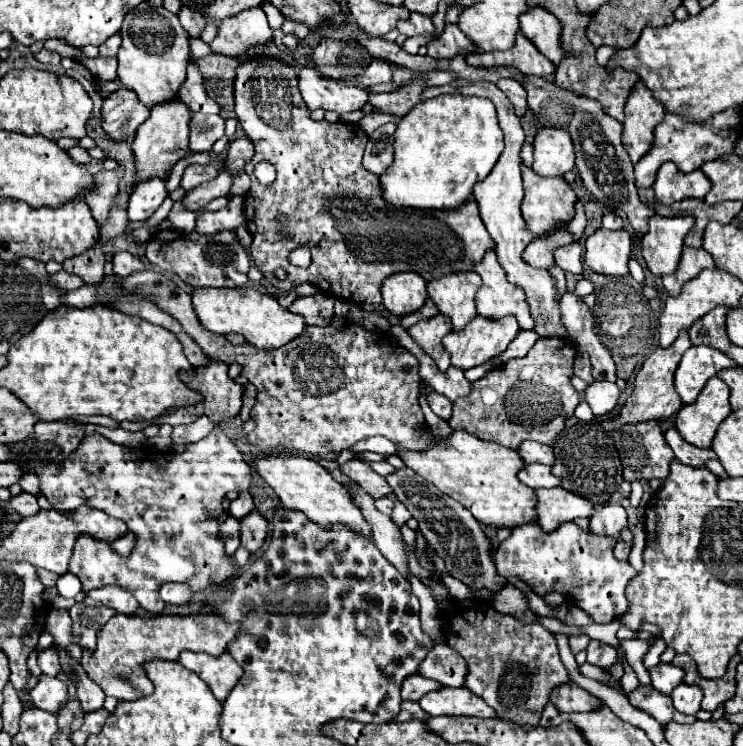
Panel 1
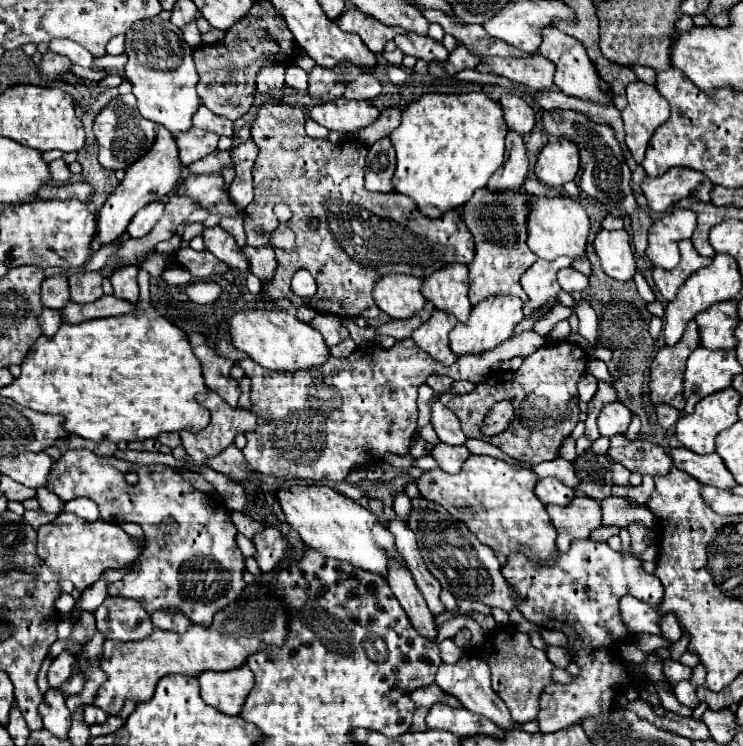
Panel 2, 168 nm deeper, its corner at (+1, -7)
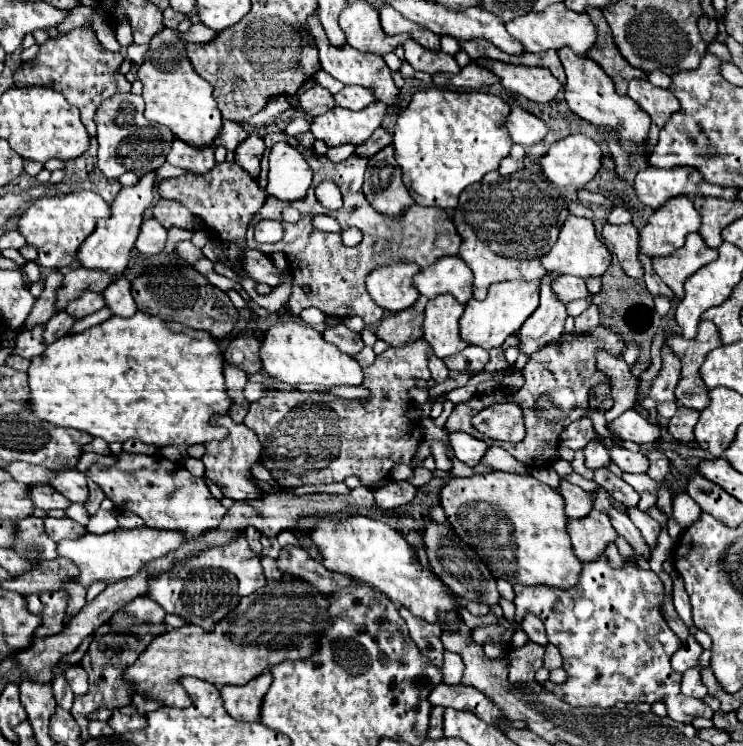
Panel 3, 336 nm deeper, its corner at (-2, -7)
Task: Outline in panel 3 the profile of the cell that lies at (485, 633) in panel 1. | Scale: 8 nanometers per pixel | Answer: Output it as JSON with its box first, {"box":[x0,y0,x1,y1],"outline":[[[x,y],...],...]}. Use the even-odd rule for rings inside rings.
{"box":[510,642,544,682],"outline":[[[526,642],[522,648],[510,650],[510,678],[514,682],[532,682],[536,670],[544,666],[544,648]]]}

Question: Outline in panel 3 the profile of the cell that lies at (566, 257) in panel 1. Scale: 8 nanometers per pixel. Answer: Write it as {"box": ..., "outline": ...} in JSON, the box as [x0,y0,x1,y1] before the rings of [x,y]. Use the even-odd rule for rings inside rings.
{"box":[552,276,588,304],"outline":[[[560,276],[552,282],[552,292],[562,304],[568,304],[578,298],[588,298],[586,282],[576,278],[576,276]]]}

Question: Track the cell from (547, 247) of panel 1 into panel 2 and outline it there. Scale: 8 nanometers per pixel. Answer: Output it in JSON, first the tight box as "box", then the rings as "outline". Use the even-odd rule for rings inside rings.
{"box":[521,256,571,314],"outline":[[[559,256],[553,262],[537,260],[523,276],[521,286],[529,296],[529,304],[523,306],[525,314],[531,314],[537,308],[551,308],[555,304],[557,292],[561,290],[557,282],[557,272],[565,266],[571,266],[569,256]]]}

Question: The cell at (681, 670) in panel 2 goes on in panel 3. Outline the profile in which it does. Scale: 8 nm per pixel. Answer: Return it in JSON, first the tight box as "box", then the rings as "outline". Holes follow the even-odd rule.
{"box":[672,636,702,672],"outline":[[[688,636],[688,640],[682,644],[682,648],[672,656],[672,668],[676,672],[686,672],[688,668],[698,666],[700,654],[702,654],[702,646],[696,642],[694,636]]]}

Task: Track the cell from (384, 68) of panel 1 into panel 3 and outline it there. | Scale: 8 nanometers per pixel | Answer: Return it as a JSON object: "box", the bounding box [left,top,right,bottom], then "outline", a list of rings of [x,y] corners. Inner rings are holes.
{"box":[334,86,372,110],"outline":[[[344,86],[338,94],[334,94],[334,102],[340,108],[362,110],[368,104],[372,104],[372,92],[368,92],[368,88],[360,88],[360,86]]]}

